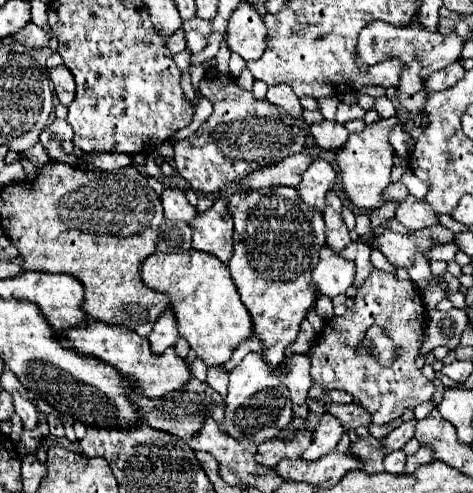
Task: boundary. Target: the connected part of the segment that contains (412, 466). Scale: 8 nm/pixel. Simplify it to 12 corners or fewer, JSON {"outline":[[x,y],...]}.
{"outline":[[420,448],[406,458],[404,473],[432,460],[432,448]]}

